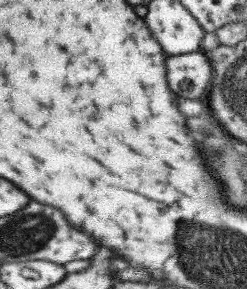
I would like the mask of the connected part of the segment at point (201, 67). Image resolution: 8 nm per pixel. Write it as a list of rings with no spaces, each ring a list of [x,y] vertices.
[[[204,51],[167,55],[167,83],[169,89],[181,97],[206,99],[213,81],[213,65]]]

